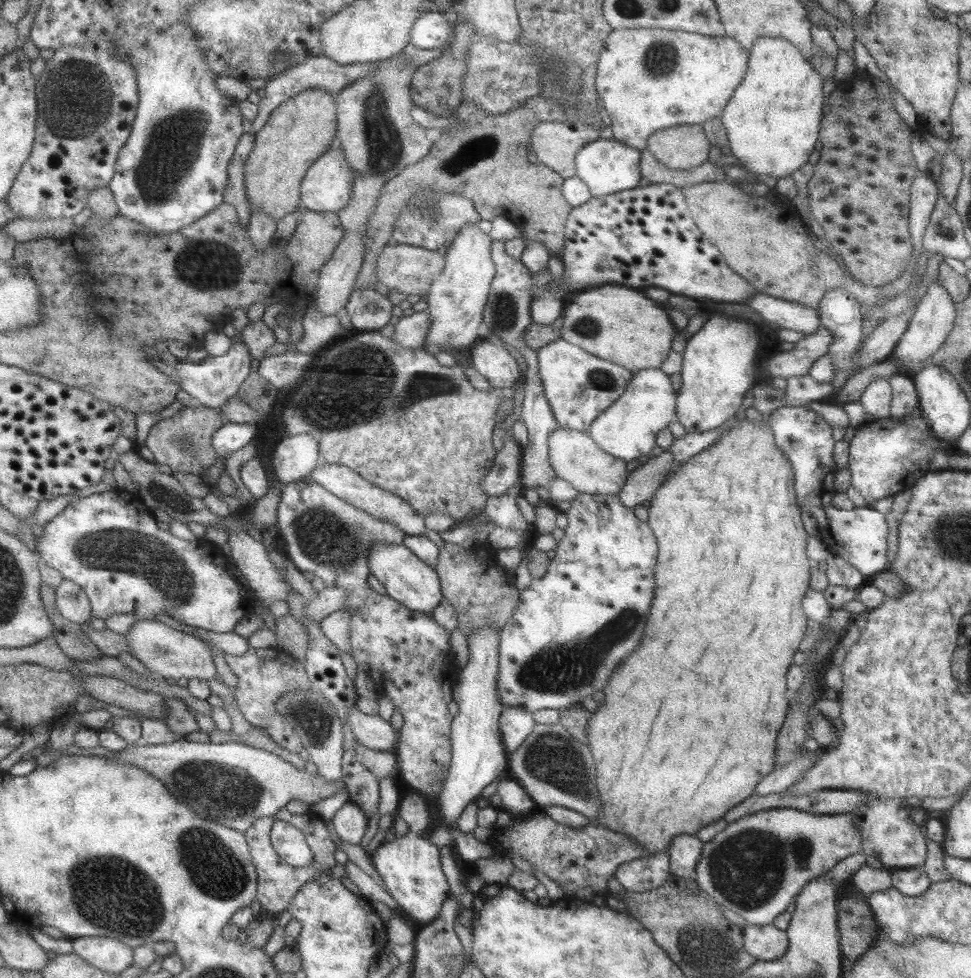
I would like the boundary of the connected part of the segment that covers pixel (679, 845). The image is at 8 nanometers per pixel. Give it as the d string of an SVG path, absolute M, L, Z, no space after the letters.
M677 834L675 838L671 838L666 848L670 874L694 880L694 866L701 854L702 844L691 834Z

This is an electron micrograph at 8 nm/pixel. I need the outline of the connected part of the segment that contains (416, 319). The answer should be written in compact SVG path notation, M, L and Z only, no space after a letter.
M427 309L413 312L410 316L401 316L394 324L391 338L401 350L417 350L423 348L425 336L430 326L430 314Z

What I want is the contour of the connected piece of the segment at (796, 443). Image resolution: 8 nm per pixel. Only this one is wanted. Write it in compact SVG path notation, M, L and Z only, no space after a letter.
M781 405L767 415L767 422L775 444L791 463L793 492L798 507L801 512L815 518L822 542L830 554L843 558L866 578L886 570L889 563L886 557L888 528L884 514L864 506L841 510L831 504L831 498L837 493L833 488L837 468L833 458L832 426L803 405Z

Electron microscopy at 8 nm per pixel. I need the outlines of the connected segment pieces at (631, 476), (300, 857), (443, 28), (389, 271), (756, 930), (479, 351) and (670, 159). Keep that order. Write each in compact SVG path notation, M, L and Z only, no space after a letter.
M663 450L657 455L650 456L641 466L628 472L627 478L617 494L621 504L635 508L641 502L650 501L657 487L666 476L666 472L675 462L670 452Z
M273 821L269 832L269 843L281 860L294 867L304 867L311 862L311 849L303 834L291 824Z
M436 9L431 10L414 20L410 30L410 47L423 50L439 48L448 39L449 31L446 15Z
M388 244L377 258L376 280L389 291L421 298L428 294L433 280L442 272L444 262L444 257L436 251L425 250L419 246Z
M772 924L742 927L743 948L759 961L773 962L788 947L786 931L779 930Z
M482 338L469 348L471 366L495 388L509 388L521 374L513 356L500 345Z
M673 125L656 130L646 140L646 149L673 170L694 169L707 161L709 147L701 125Z

